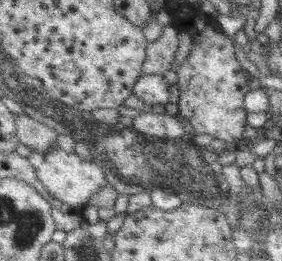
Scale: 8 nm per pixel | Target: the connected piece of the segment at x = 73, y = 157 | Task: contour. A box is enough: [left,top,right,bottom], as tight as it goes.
[37,148,109,207]

